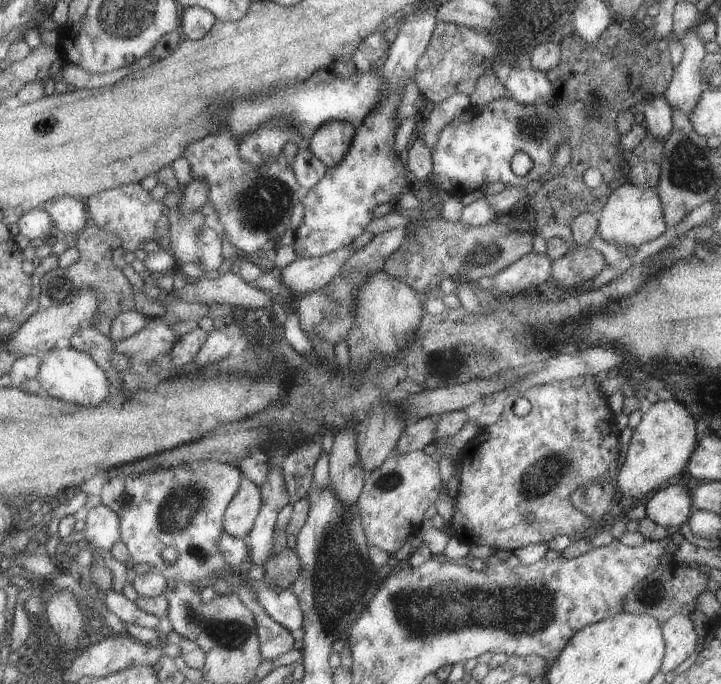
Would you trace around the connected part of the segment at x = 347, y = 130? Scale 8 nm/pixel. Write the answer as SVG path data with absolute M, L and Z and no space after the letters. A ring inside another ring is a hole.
M333 122L321 128L313 138L311 138L311 150L315 156L319 156L329 170L343 164L345 156L349 156L351 146L355 144L357 128L347 122Z

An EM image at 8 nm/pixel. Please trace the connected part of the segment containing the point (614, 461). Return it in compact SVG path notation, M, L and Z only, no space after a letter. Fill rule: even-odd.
M593 376L593 378L573 378L573 380L565 380L565 382L551 382L551 384L545 384L545 386L535 386L531 390L527 390L525 394L519 394L519 392L513 392L511 396L507 398L501 398L503 400L503 414L499 416L499 420L483 430L481 434L477 432L475 438L463 448L463 454L459 458L459 490L457 490L457 498L453 500L453 508L455 508L455 514L453 514L453 520L451 520L451 534L459 538L459 542L467 544L467 546L491 546L491 548L497 548L499 552L501 550L507 550L507 552L515 552L519 548L527 548L529 544L547 544L549 540L553 540L557 534L567 534L571 540L583 536L583 532L587 528L593 526L593 518L587 516L583 510L579 510L573 502L571 502L571 494L577 492L579 488L591 484L591 482L605 482L605 480L611 480L619 474L619 454L621 454L621 436L623 436L623 430L619 428L617 424L617 416L613 416L611 408L609 408L609 396L605 396L601 392L601 382L605 380L605 376ZM523 396L531 402L531 412L525 416L525 418L519 418L515 412L513 412L513 406L515 406L515 400ZM527 512L533 512L535 514L535 522L533 524L525 524L523 518Z

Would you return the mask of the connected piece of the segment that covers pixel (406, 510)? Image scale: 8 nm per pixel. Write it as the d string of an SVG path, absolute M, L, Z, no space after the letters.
M415 450L407 454L393 454L379 470L367 476L365 490L357 502L359 514L361 514L361 524L363 532L367 538L367 546L377 546L389 556L393 556L397 550L403 548L403 542L411 534L419 534L419 528L423 524L425 512L439 500L441 496L441 486L443 484L443 472L441 472L441 462L431 454L431 450Z

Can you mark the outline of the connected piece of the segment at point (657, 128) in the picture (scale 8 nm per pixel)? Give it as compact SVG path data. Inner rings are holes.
M653 98L653 100L645 100L645 104L639 106L639 110L645 116L645 128L647 128L647 136L653 138L655 142L663 144L667 140L667 136L671 134L671 112L667 102L663 98Z

